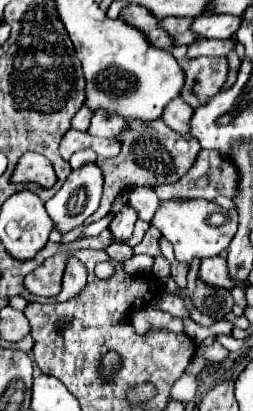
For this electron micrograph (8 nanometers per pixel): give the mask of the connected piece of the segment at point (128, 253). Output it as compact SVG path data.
M123 242L121 244L109 244L105 248L105 252L109 252L111 260L121 260L121 262L125 262L127 258L133 256L133 250L127 244L123 244Z

